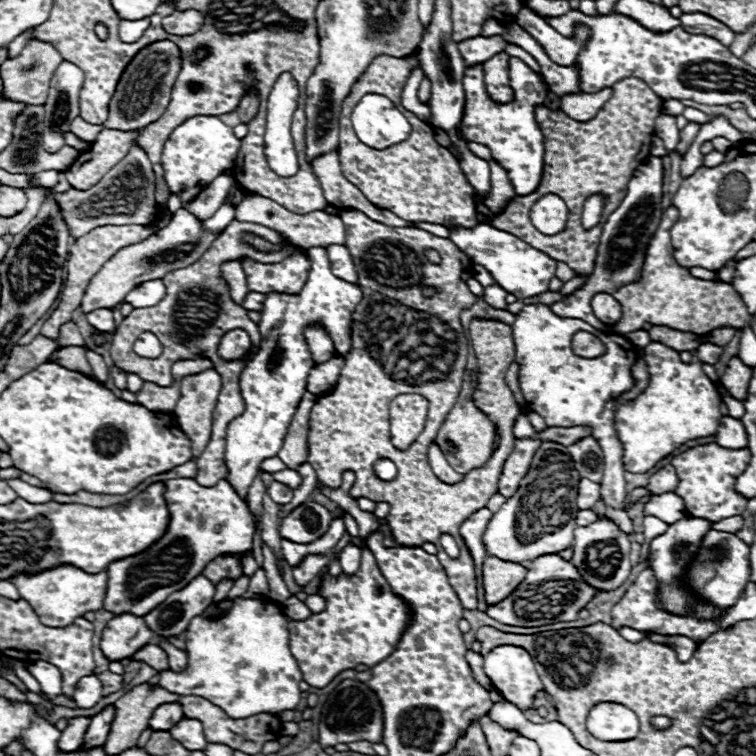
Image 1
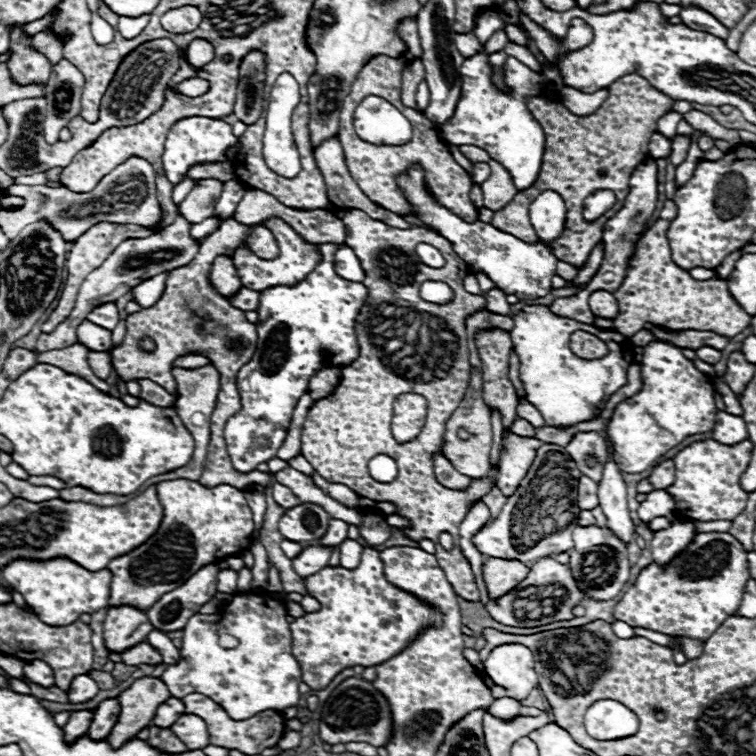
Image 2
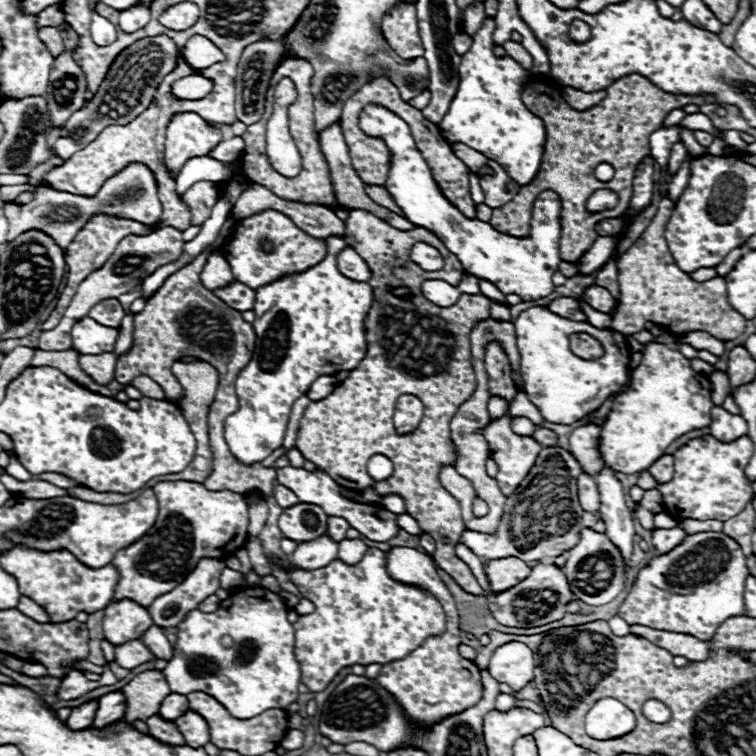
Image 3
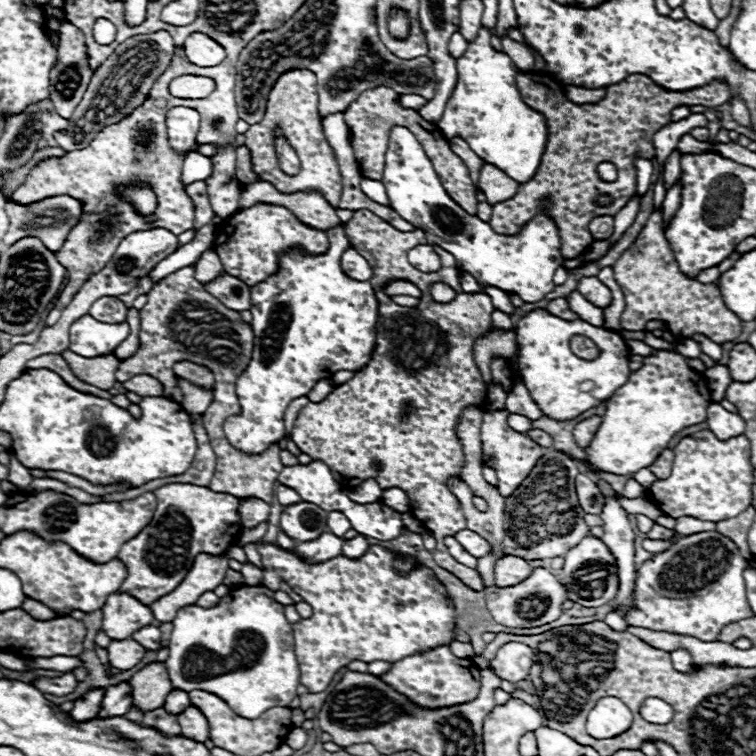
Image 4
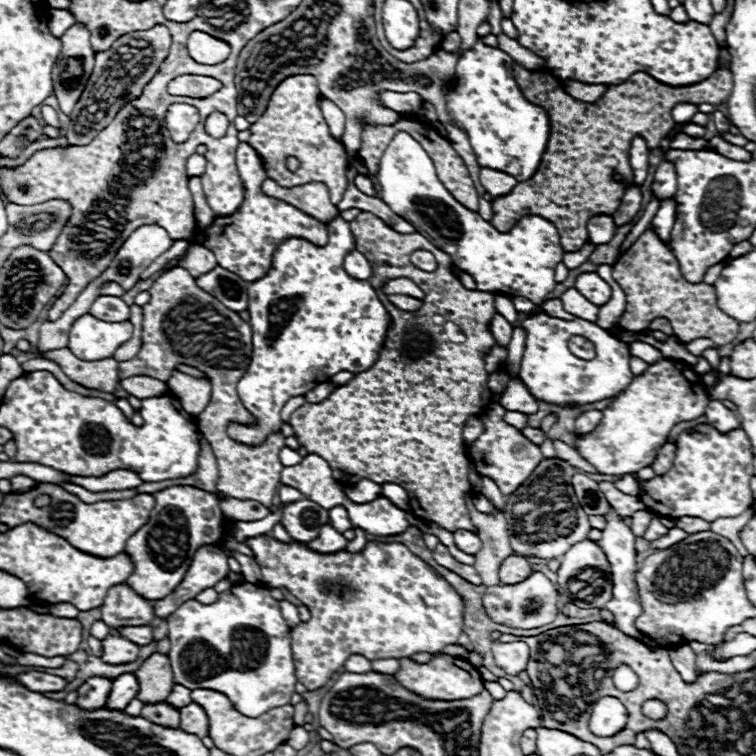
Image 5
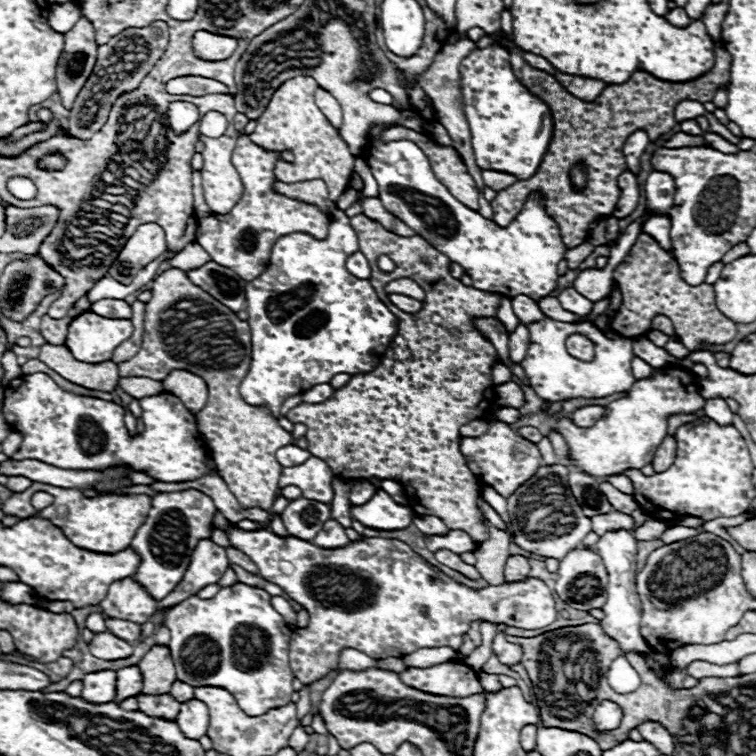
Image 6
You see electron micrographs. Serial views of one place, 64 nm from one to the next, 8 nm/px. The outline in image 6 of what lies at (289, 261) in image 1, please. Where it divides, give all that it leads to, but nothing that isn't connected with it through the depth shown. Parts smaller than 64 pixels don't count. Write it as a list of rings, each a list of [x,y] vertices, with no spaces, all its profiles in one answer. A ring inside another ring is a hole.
[[[240,134],[233,157],[232,164],[238,170],[244,184],[242,200],[238,200],[238,204],[228,214],[212,212],[204,218],[198,218],[196,242],[210,254],[210,258],[216,264],[222,264],[234,270],[242,280],[250,282],[264,272],[270,258],[270,250],[280,236],[286,236],[292,232],[306,232],[318,240],[324,240],[328,234],[330,218],[328,214],[318,210],[318,206],[282,196],[274,190],[274,182],[276,182],[274,166],[278,160],[292,162],[294,154],[290,150],[272,152],[254,144],[248,138],[248,134]]]

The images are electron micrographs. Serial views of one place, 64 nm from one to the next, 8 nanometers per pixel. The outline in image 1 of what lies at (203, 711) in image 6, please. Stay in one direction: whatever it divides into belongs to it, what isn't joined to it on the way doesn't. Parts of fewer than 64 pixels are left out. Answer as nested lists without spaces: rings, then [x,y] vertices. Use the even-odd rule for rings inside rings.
[[[182,718],[174,728],[170,728],[170,734],[188,750],[204,750],[208,744],[204,736],[204,726],[200,720]]]

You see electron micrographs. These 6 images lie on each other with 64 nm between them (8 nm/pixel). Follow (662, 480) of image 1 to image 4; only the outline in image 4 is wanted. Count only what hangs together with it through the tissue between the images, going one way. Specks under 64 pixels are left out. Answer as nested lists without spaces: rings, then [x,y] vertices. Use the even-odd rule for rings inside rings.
[[[664,448],[662,456],[658,456],[658,460],[650,466],[650,470],[654,472],[656,478],[668,478],[672,472],[672,462],[674,462],[674,450]]]

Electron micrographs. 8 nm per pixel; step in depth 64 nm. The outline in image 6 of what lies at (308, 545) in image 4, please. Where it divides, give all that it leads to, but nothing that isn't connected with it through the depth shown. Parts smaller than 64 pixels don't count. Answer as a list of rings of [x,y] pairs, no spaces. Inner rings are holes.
[[[330,518],[322,526],[322,532],[318,532],[318,536],[312,540],[312,544],[318,544],[320,548],[340,548],[350,544],[350,538],[346,536],[346,528],[342,528],[342,524]]]

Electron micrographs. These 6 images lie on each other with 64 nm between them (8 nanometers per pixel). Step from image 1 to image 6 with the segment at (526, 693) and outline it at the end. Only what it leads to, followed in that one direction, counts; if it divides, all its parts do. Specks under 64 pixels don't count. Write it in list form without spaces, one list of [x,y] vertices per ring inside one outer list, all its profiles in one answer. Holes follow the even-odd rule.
[[[498,632],[498,634],[496,634],[496,638],[494,638],[494,642],[492,642],[492,650],[494,650],[496,658],[498,658],[502,664],[506,664],[506,666],[516,664],[516,662],[520,662],[520,658],[522,658],[520,646],[506,642],[506,634],[504,634],[504,632]]]

